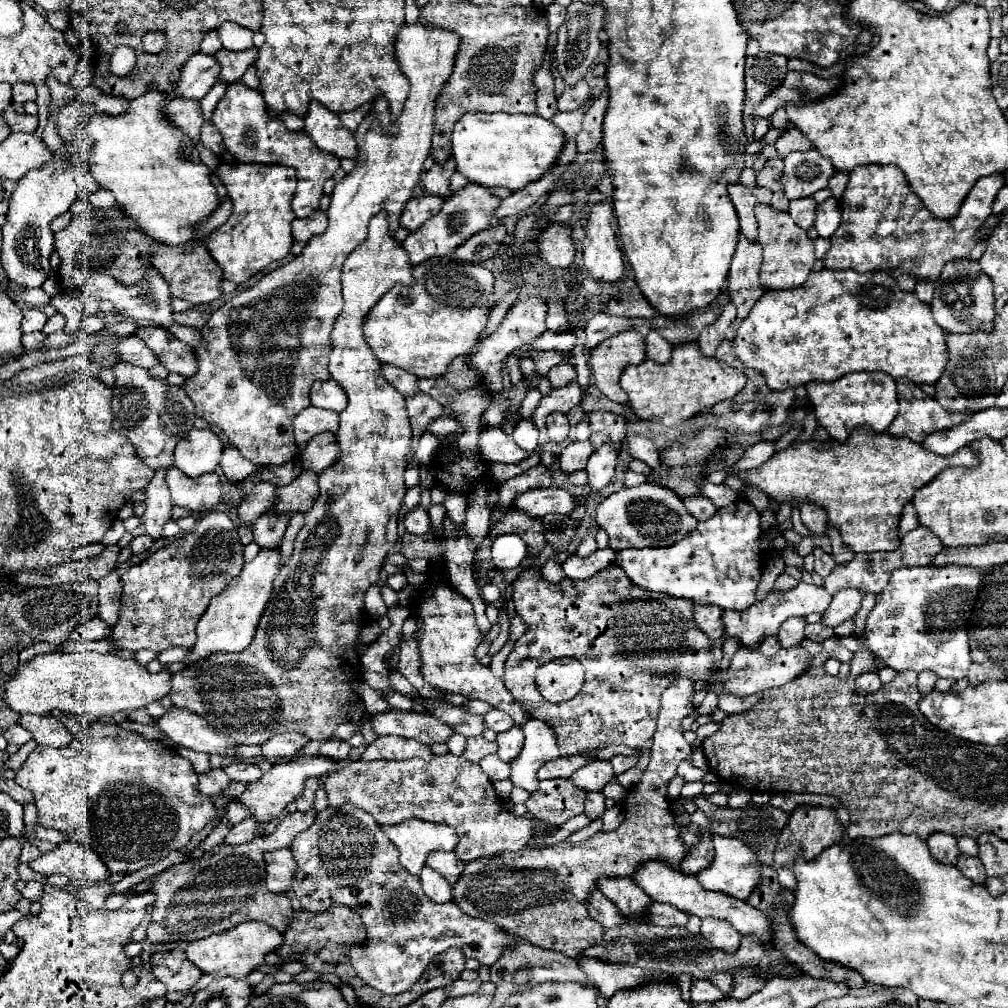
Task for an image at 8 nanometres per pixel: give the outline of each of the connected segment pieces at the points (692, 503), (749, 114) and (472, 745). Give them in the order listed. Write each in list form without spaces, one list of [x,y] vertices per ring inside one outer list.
[[[705,496],[685,498],[683,504],[685,504],[685,508],[687,508],[697,520],[701,520],[701,522],[707,520],[707,518],[711,518],[711,516],[717,512],[717,508],[713,506],[713,502],[711,502],[709,498],[705,498]]]
[[[761,52],[757,58],[751,58],[751,56],[747,58],[743,120],[745,120],[745,134],[749,142],[755,142],[753,112],[767,94],[771,94],[775,88],[783,84],[787,74],[787,60],[789,60],[787,56],[767,54],[767,52]]]
[[[477,736],[477,738],[467,740],[467,748],[465,748],[463,758],[471,760],[471,762],[479,762],[483,756],[495,754],[495,752],[497,752],[497,742],[487,742],[483,736]]]

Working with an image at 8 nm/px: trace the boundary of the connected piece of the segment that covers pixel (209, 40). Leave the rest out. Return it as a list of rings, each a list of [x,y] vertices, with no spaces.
[[[209,32],[209,34],[203,38],[203,42],[201,42],[201,50],[199,50],[199,52],[213,56],[213,54],[217,54],[217,50],[221,50],[219,36],[217,36],[217,32]]]

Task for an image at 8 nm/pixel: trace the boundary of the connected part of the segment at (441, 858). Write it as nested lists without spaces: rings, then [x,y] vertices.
[[[431,852],[427,866],[441,872],[451,886],[463,876],[463,870],[465,870],[465,862],[459,860],[453,852]]]

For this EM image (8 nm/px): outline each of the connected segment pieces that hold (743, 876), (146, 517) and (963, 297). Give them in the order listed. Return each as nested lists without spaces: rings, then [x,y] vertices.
[[[713,836],[713,844],[715,849],[713,864],[709,866],[709,870],[701,872],[701,876],[697,876],[697,880],[701,882],[703,888],[707,888],[711,892],[723,892],[723,894],[735,896],[739,900],[747,900],[751,896],[751,892],[761,884],[761,862],[759,862],[757,854],[745,842],[741,842],[737,838]]]
[[[155,472],[155,476],[151,478],[149,486],[147,486],[147,502],[145,502],[147,510],[141,516],[143,526],[147,530],[147,534],[153,540],[163,538],[163,526],[171,520],[171,500],[169,500],[169,492],[165,492],[165,474],[163,472]]]
[[[953,260],[949,262],[939,280],[935,282],[935,294],[931,300],[931,310],[935,322],[945,330],[945,332],[977,332],[993,330],[993,320],[995,320],[995,308],[993,308],[993,284],[989,276],[977,268],[977,262],[971,260]]]

